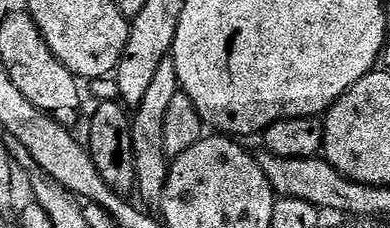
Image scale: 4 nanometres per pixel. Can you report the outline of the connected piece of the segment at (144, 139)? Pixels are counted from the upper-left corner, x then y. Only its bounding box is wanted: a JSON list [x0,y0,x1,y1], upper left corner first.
[132,57,179,208]

